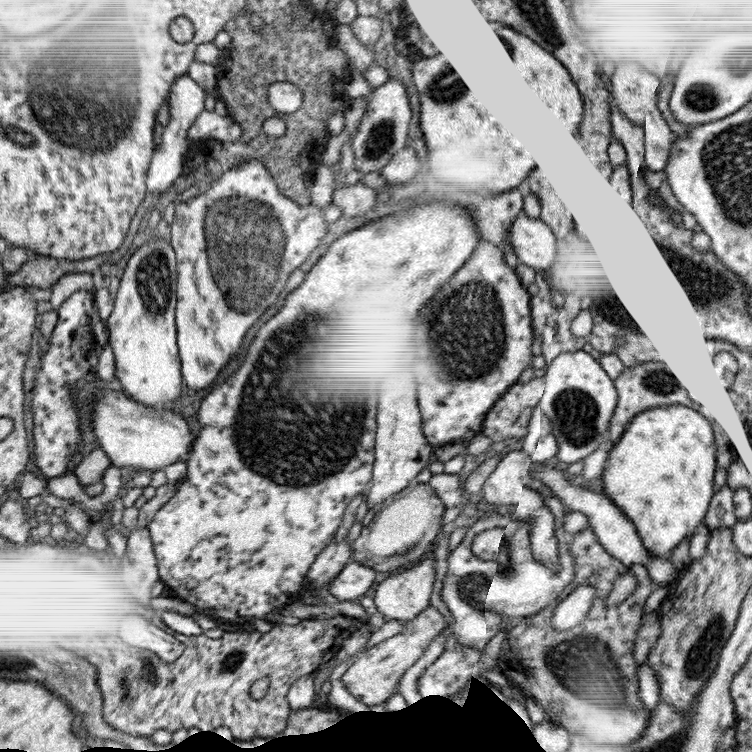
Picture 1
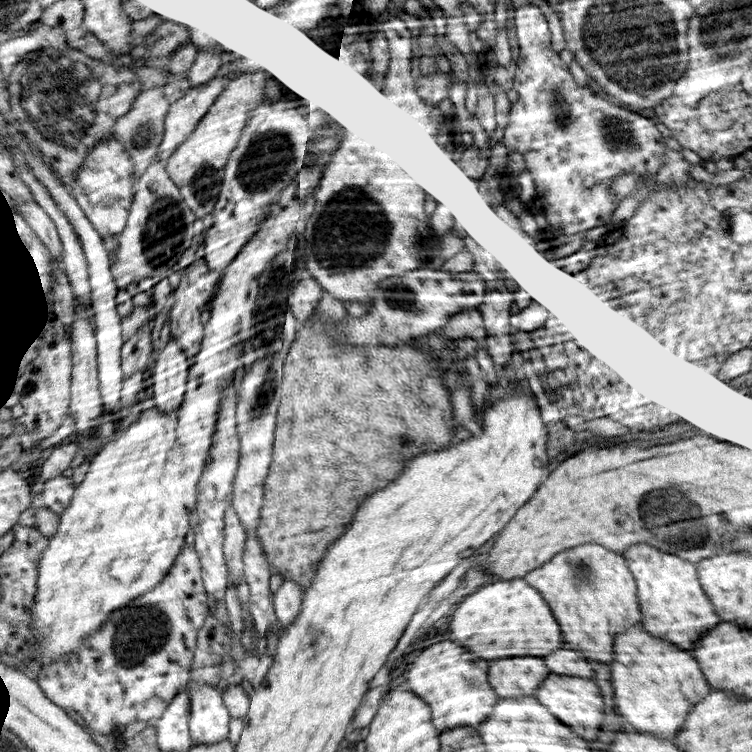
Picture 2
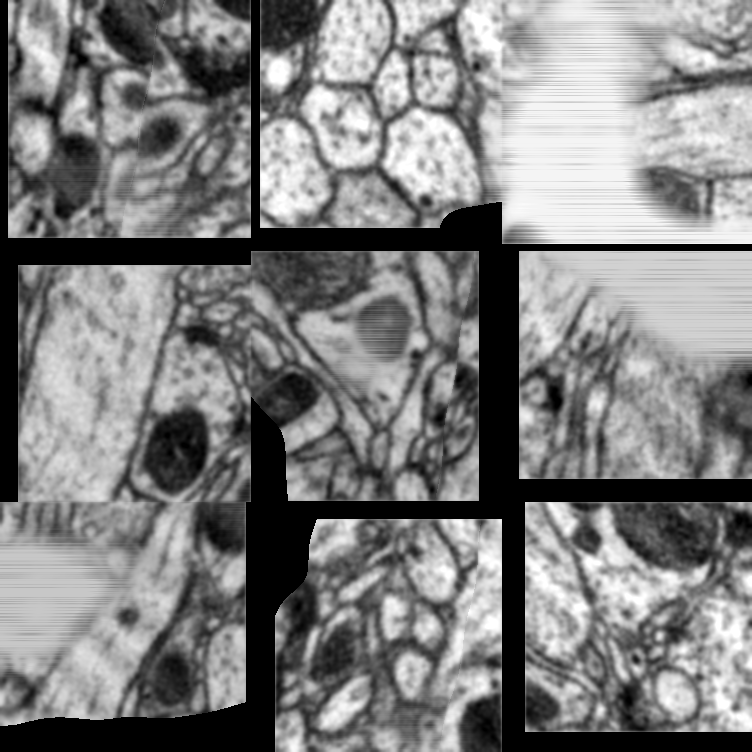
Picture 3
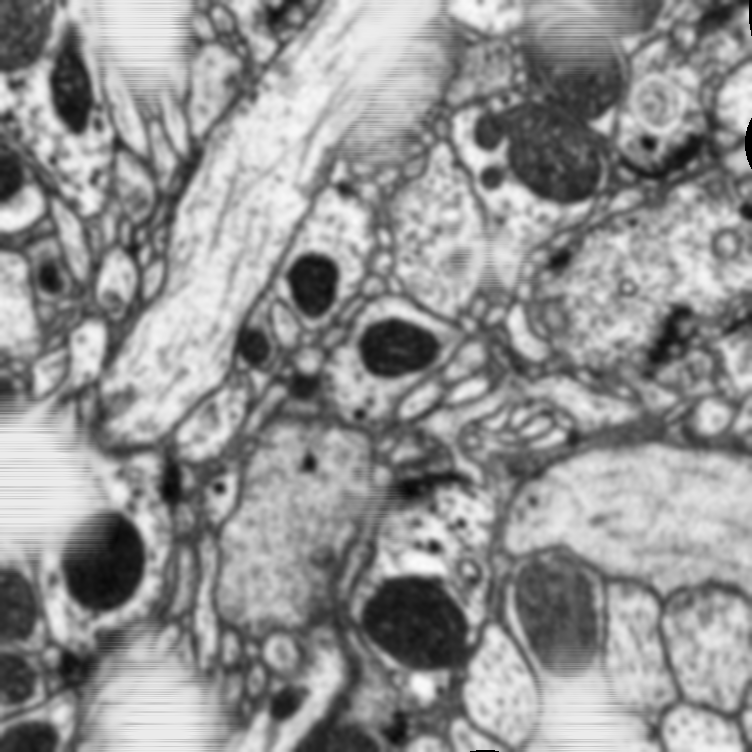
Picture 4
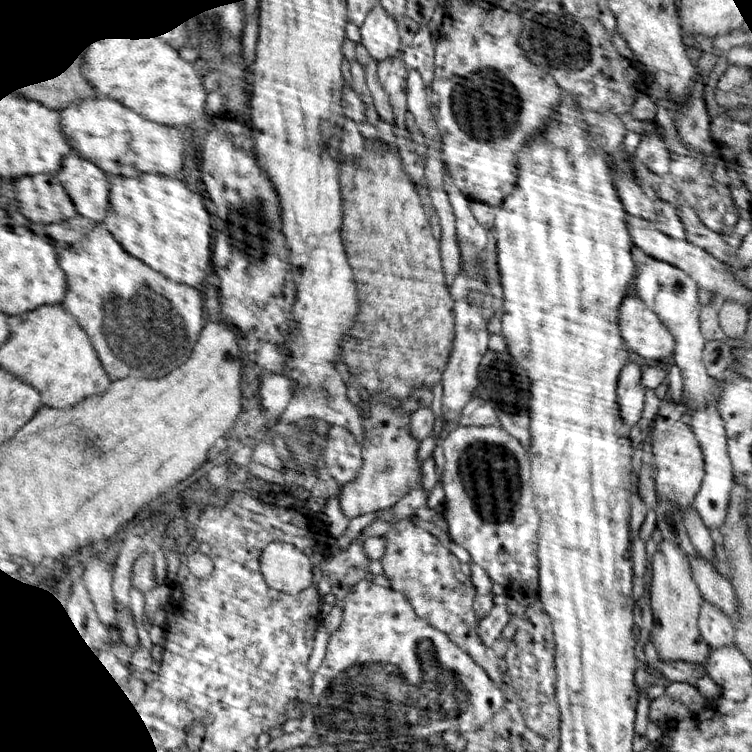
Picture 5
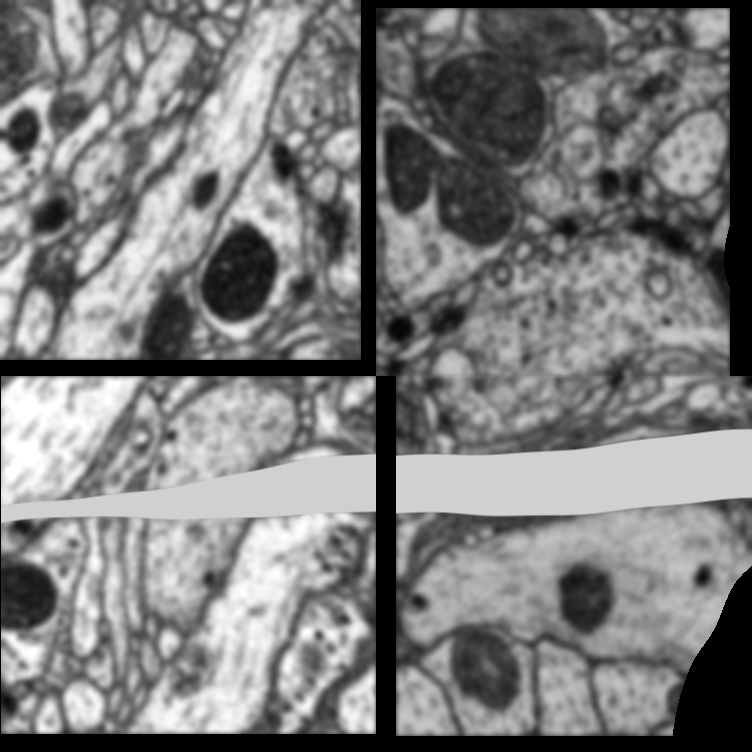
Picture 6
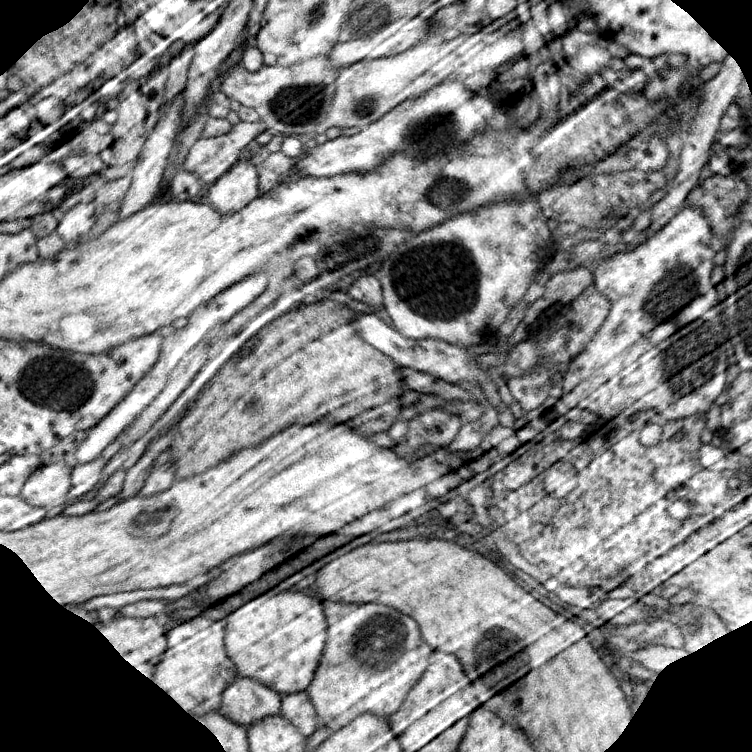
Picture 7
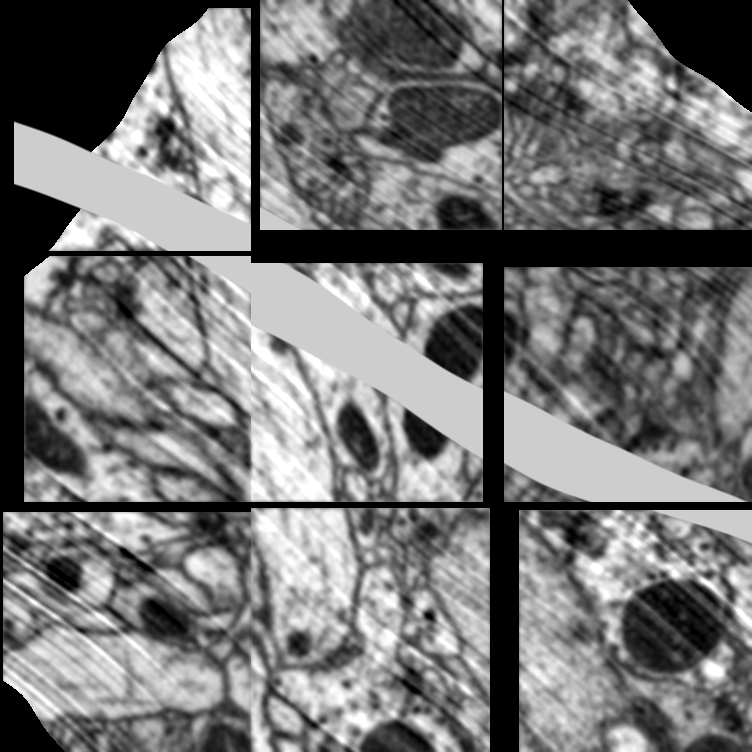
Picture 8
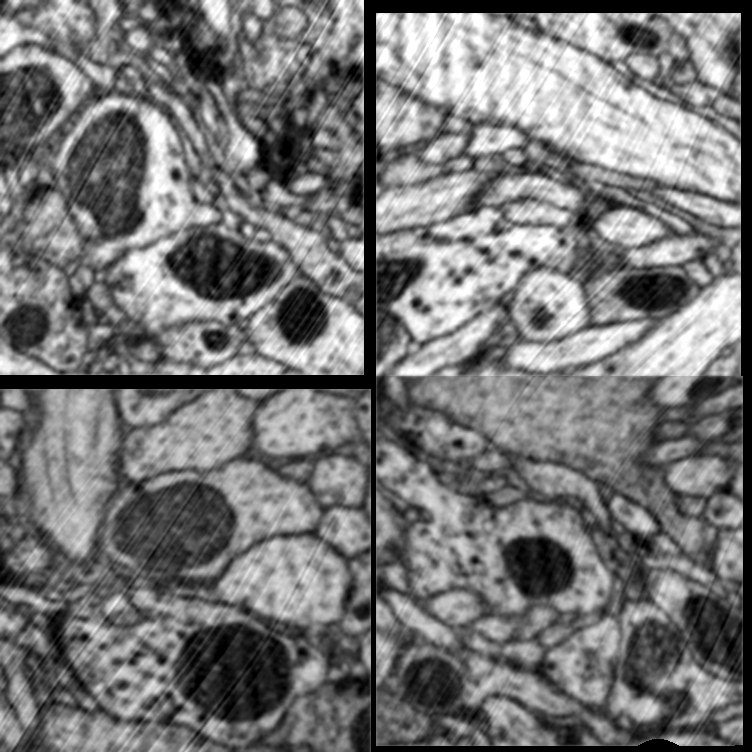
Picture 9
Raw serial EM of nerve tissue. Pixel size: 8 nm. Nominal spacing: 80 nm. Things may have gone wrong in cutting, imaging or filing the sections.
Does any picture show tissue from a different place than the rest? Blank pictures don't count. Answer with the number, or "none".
1

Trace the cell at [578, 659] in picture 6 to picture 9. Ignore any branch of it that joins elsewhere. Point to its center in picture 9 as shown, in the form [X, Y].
[210, 430]

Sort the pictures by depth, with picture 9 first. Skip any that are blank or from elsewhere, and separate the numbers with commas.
9, 8, 4, 3, 5, 6, 7, 2

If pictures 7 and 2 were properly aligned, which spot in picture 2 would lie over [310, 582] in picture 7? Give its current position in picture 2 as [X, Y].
[501, 576]

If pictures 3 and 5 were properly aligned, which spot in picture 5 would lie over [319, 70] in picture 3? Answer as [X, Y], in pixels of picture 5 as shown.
[175, 178]

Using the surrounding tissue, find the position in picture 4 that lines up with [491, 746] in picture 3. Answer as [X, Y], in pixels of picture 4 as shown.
[88, 581]

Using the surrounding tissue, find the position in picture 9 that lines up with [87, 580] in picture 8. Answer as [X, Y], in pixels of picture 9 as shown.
[563, 312]

